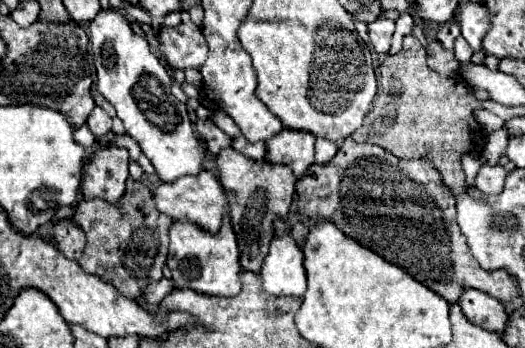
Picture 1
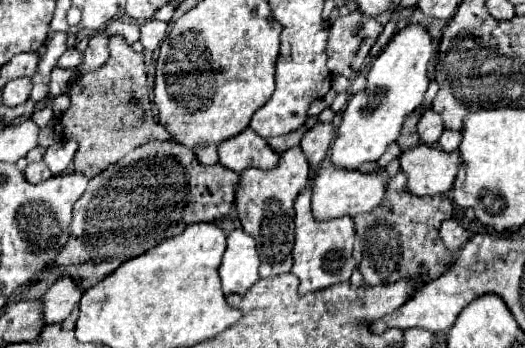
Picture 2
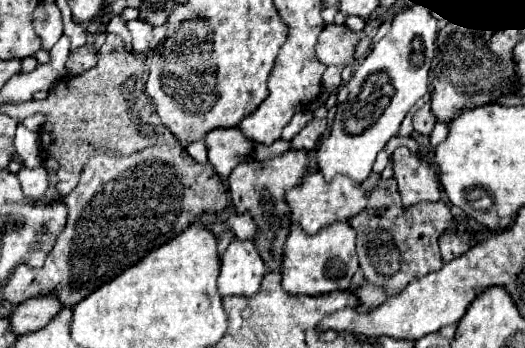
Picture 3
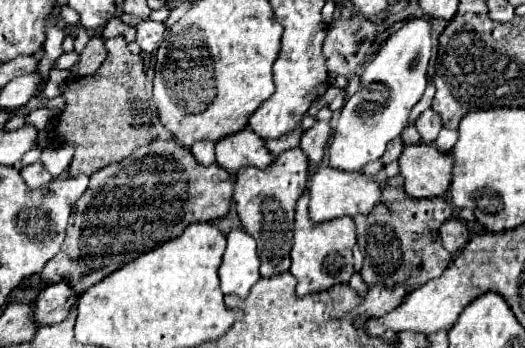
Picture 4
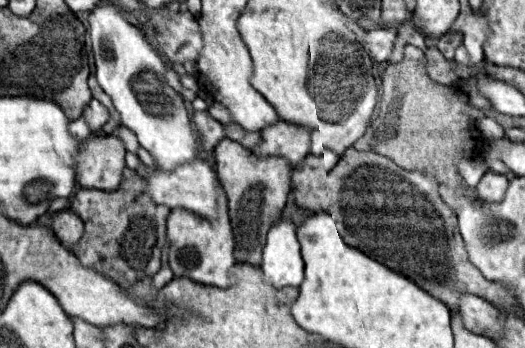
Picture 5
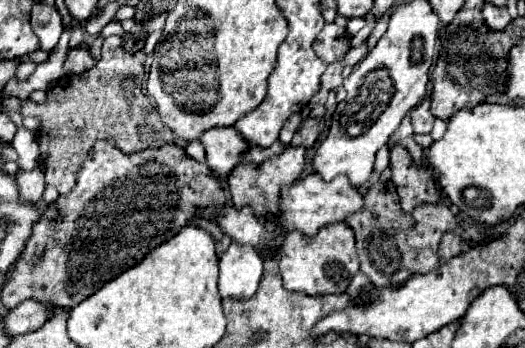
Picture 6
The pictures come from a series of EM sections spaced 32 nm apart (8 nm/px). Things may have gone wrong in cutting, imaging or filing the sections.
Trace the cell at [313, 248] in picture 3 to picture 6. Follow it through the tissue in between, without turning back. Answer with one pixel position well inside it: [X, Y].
[319, 265]

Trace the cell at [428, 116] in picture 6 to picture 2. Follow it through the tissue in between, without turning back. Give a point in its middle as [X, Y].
[431, 127]

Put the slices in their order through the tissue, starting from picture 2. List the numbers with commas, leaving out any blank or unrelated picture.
2, 4, 5, 1, 3, 6

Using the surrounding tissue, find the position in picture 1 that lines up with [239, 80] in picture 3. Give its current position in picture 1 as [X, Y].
[285, 80]

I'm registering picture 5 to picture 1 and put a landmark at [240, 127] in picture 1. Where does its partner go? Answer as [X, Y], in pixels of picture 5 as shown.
[238, 118]

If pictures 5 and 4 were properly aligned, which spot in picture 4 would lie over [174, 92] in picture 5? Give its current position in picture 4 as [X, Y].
[348, 101]

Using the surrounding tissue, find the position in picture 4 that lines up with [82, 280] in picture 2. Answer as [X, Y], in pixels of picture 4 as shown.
[82, 280]

